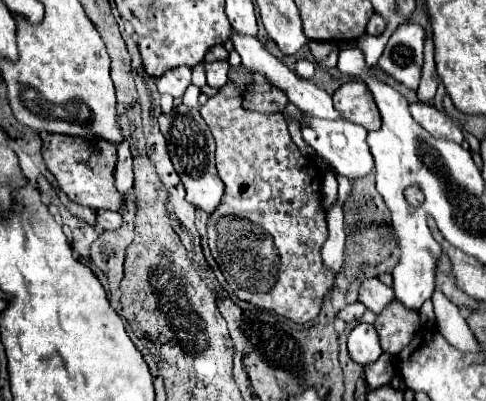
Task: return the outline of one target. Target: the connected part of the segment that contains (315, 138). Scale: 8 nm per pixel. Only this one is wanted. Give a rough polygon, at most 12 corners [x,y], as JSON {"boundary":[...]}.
{"boundary":[[300,113],[302,139],[348,179],[374,171],[366,129]]}

